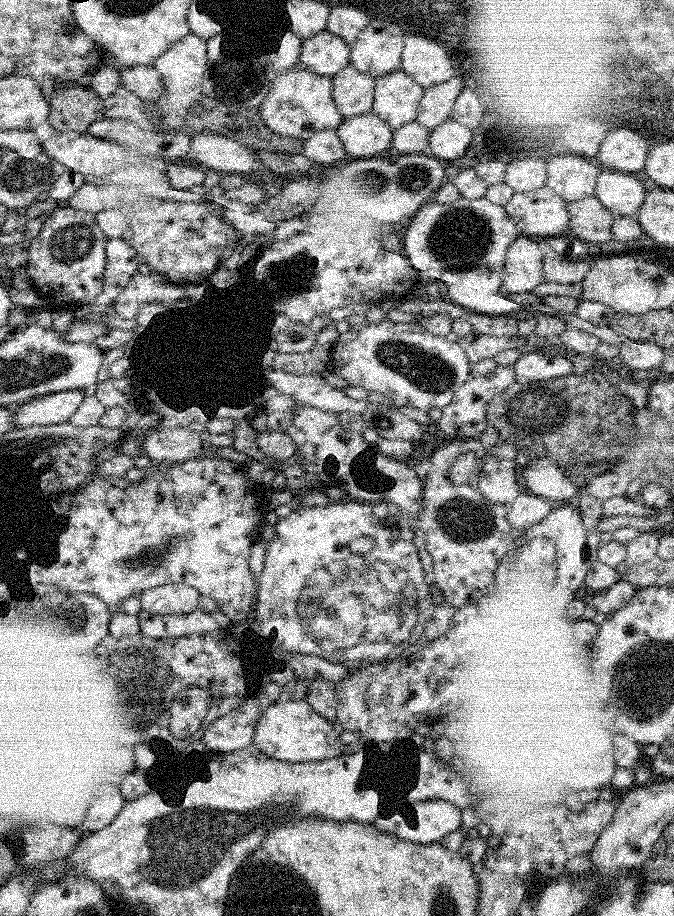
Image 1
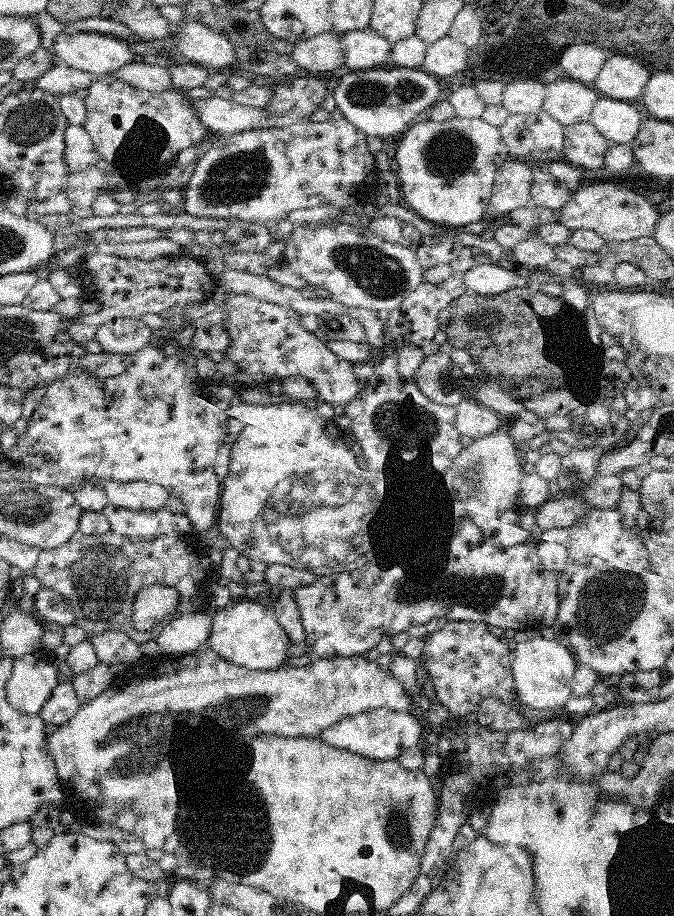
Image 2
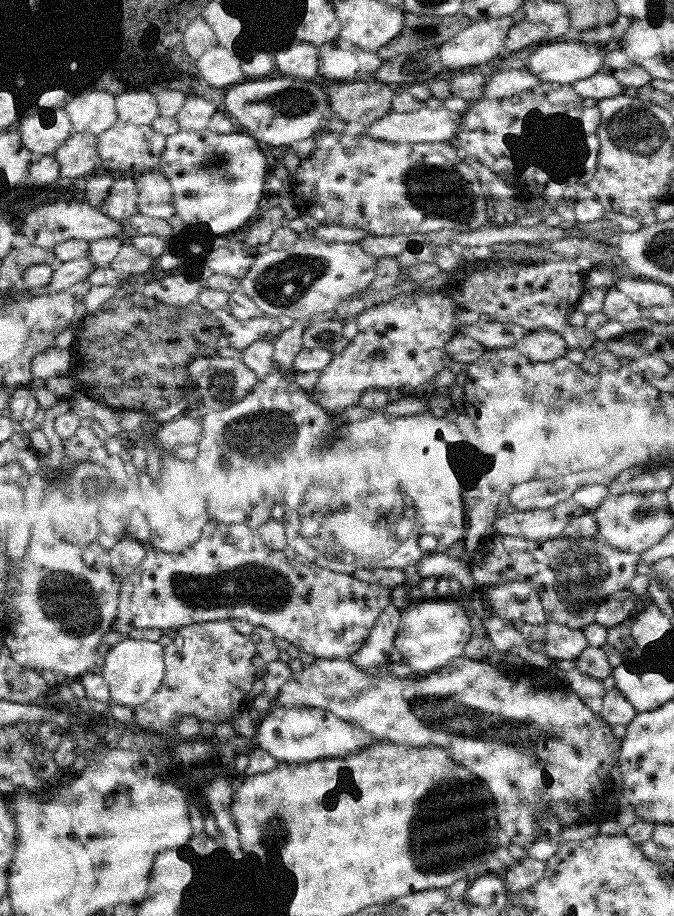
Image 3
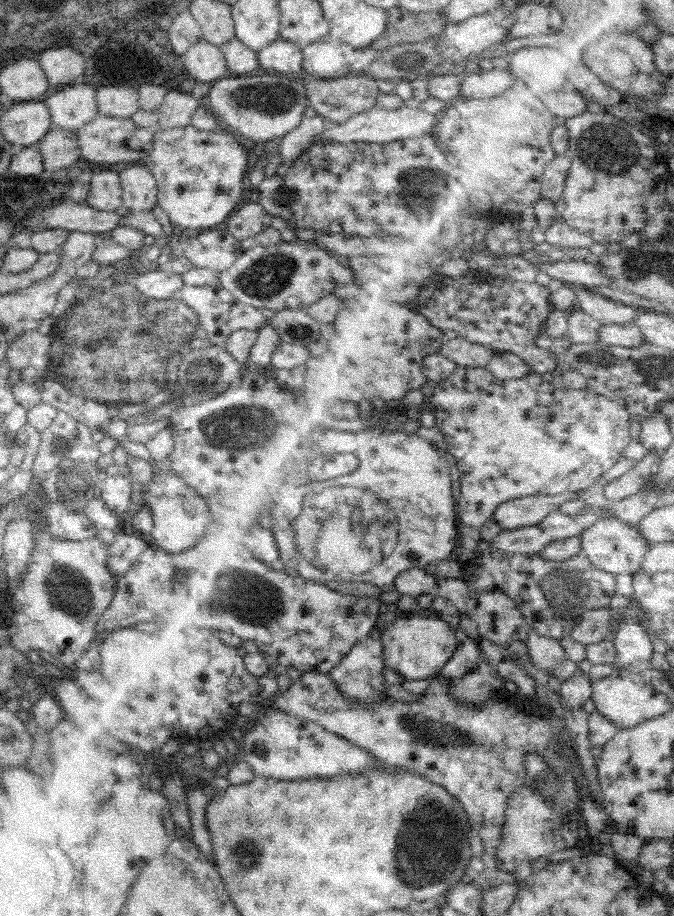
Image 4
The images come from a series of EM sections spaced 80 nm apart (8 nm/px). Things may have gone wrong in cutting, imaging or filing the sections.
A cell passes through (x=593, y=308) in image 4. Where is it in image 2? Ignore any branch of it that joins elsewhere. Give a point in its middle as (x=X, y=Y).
(x=10, y=289)

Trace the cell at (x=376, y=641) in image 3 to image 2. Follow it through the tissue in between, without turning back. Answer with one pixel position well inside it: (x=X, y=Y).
(x=287, y=613)

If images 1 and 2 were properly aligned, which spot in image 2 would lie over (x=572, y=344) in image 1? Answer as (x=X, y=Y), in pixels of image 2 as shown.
(x=522, y=252)

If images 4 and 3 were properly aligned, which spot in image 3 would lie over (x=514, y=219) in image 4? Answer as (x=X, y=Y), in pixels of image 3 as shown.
(x=542, y=206)

